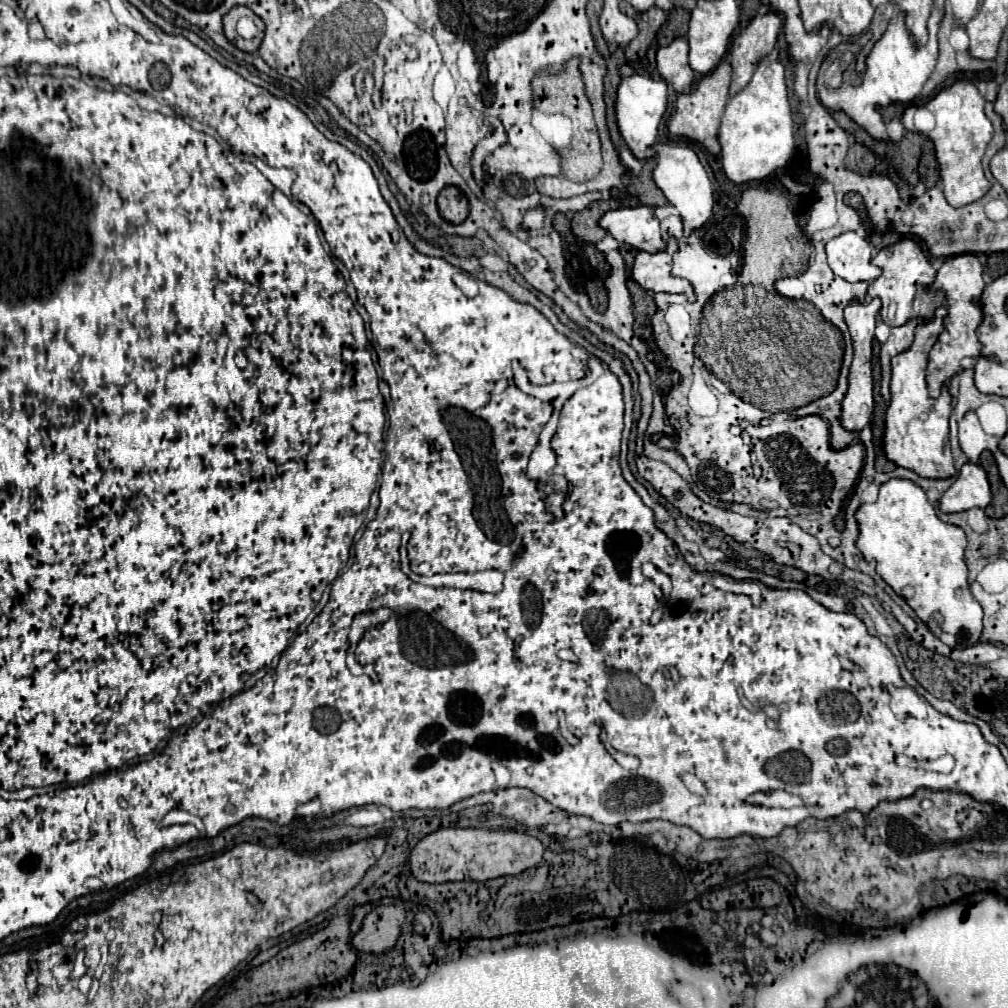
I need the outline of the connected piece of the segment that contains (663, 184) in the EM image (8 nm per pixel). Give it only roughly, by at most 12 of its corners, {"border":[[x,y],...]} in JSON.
{"border":[[657,145],[653,181],[683,231],[711,217],[713,185],[693,149]]}

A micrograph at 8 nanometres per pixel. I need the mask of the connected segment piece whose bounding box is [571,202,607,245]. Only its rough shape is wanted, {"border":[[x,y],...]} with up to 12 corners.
{"border":[[599,205],[575,213],[573,235],[585,243],[599,243],[607,231],[597,223]]}

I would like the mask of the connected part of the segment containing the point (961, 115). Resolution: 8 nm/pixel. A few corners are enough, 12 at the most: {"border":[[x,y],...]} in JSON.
{"border":[[971,81],[925,105],[951,207],[991,189],[981,159],[993,137]]}

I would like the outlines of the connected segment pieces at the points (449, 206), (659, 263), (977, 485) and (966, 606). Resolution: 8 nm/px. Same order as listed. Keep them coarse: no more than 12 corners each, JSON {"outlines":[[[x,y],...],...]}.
{"outlines":[[[445,187],[437,197],[449,223],[463,223],[469,203],[463,191]],[[677,241],[659,253],[637,253],[633,279],[653,293],[683,293],[695,301],[691,285],[671,277]],[[965,463],[939,499],[941,513],[991,503],[981,465]],[[889,479],[857,549],[945,645],[981,637],[965,533]]]}

